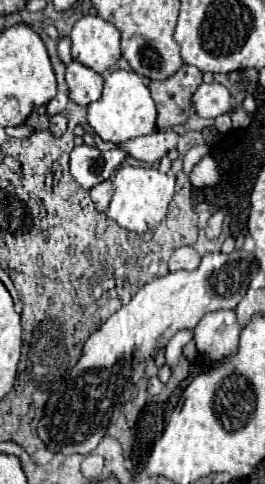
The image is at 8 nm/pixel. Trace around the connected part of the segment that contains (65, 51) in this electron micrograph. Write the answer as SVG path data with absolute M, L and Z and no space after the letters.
M65 35L65 37L61 37L59 39L59 49L57 49L57 53L59 53L59 57L61 57L61 61L65 63L65 65L69 65L71 63L71 37L69 35Z

